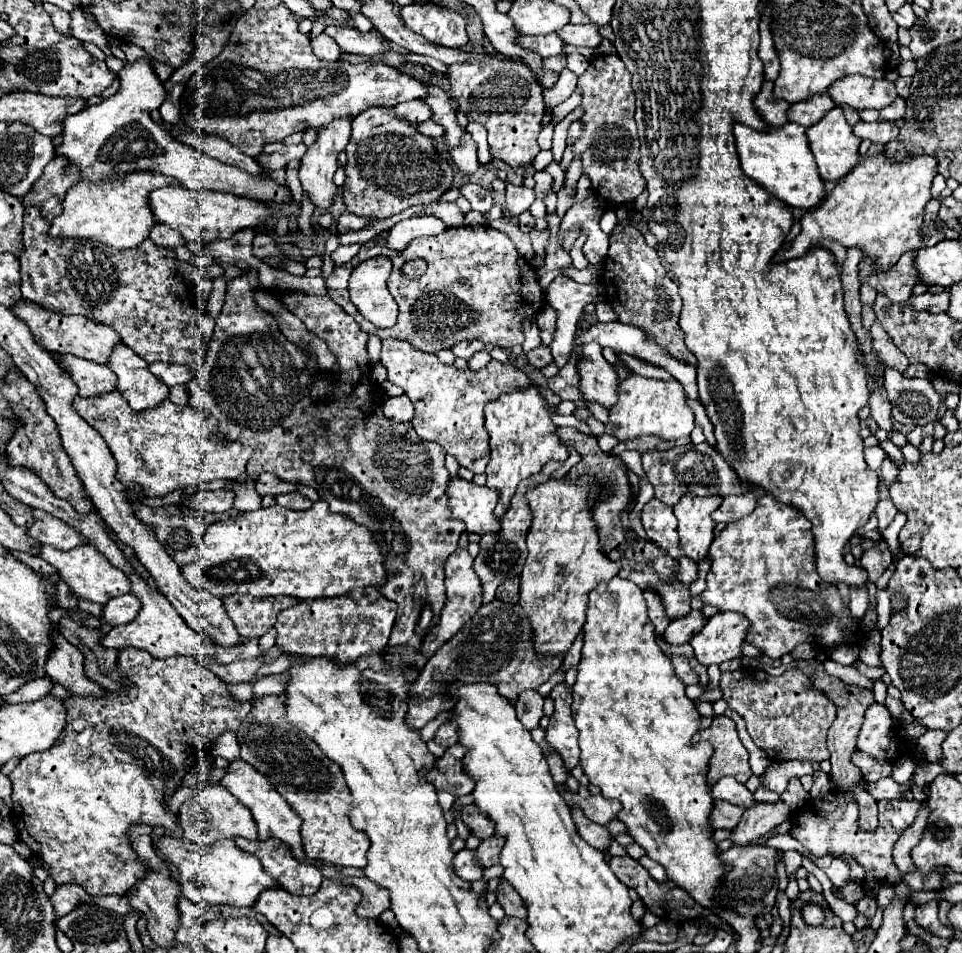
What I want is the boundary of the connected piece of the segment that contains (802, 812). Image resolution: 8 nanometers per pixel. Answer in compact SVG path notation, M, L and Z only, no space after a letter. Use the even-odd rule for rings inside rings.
M837 789L829 791L823 797L811 797L807 801L807 805L803 809L799 809L795 813L795 825L791 829L791 837L797 839L803 847L807 847L813 855L853 855L863 867L865 871L879 871L879 881L883 885L895 885L901 879L899 869L893 863L891 851L895 841L903 835L903 831L915 821L917 811L921 807L919 801L911 799L881 799L879 805L883 805L883 809L879 809L879 825L875 831L863 831L859 827L859 803L853 795L845 795Z

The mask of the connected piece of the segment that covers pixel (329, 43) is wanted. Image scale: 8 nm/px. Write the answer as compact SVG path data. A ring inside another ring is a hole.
M321 33L317 37L311 39L311 45L313 45L313 51L319 59L327 59L327 61L337 61L339 55L341 55L341 49L339 45L335 43L335 39L331 39L329 35Z

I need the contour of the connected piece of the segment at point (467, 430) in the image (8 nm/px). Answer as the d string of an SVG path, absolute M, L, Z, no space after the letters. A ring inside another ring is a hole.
M383 339L381 363L387 369L391 383L403 387L405 395L415 407L411 421L419 437L437 441L457 463L473 473L485 473L489 461L489 435L485 433L483 407L487 401L497 399L501 393L527 387L529 377L511 363L499 363L491 359L483 369L457 369L455 365L443 365L437 355L413 349L401 339Z

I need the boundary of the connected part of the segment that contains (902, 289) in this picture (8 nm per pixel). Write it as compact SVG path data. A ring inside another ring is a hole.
M907 253L899 259L897 265L889 267L887 271L879 271L873 263L873 259L863 259L859 279L863 283L871 281L871 285L885 293L895 303L907 303L907 299L913 293L913 287L917 285L917 267L915 267L915 255Z

